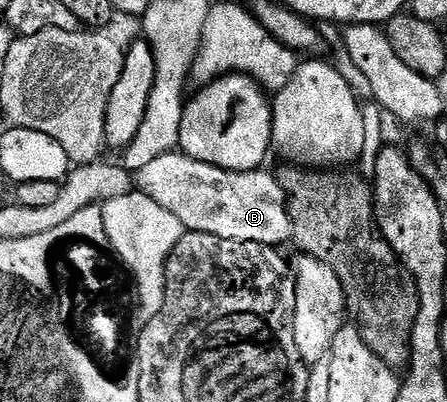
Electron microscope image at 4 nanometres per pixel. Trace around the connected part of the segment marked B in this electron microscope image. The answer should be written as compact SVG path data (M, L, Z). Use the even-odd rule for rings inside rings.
M173 150L138 168L136 175L139 176L134 186L153 197L163 209L169 209L186 230L213 233L229 241L263 243L273 248L292 238L287 194L278 178L267 169L226 171Z

